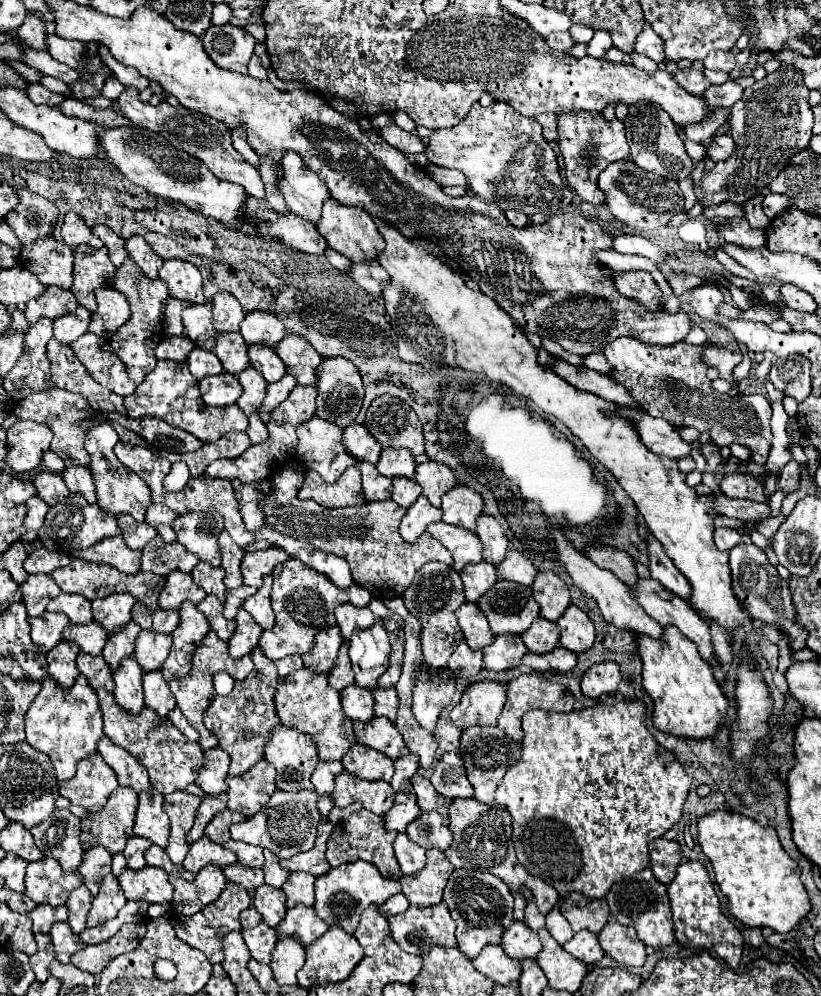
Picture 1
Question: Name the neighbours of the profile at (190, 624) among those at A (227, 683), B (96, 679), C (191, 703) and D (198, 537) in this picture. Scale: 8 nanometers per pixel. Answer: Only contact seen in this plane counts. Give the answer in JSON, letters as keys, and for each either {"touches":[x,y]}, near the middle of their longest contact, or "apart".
{"A":"apart","B":"apart","C":{"touches":[193,659]},"D":"apart"}

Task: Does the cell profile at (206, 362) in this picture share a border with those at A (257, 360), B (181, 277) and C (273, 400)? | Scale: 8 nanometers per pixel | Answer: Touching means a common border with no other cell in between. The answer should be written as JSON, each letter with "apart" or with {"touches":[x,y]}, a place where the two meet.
{"A":"apart","B":"apart","C":"apart"}

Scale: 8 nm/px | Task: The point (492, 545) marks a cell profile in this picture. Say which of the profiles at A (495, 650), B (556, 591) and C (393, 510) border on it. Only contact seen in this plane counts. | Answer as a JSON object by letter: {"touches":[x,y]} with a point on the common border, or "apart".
{"A":"apart","B":"apart","C":"apart"}

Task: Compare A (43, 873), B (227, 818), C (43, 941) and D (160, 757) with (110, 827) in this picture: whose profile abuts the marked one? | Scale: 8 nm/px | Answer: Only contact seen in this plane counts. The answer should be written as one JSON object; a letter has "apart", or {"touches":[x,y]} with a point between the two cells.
{"A":"apart","B":"apart","C":"apart","D":"apart"}

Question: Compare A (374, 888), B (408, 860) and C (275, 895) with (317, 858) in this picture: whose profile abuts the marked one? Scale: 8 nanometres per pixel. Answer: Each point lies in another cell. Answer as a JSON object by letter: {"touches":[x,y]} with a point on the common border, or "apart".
{"A":{"touches":[323,874]},"B":"apart","C":"apart"}

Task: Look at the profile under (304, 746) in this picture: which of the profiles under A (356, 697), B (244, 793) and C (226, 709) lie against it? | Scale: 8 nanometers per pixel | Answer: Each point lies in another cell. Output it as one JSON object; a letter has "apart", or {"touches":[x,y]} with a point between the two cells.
{"A":"apart","B":{"touches":[274,772]},"C":{"touches":[269,740]}}

